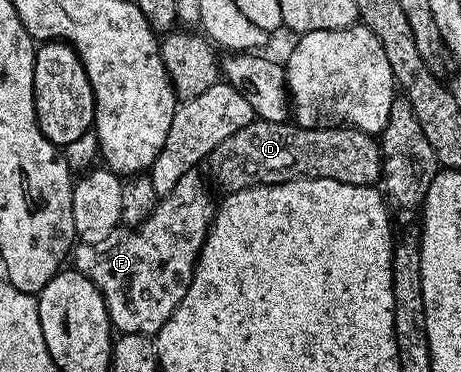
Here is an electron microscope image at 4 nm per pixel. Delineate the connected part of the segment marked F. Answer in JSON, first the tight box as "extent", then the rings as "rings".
{"extent":[72,171,216,337],"rings":[[[197,171],[184,174],[180,182],[148,214],[142,224],[119,226],[108,238],[95,244],[79,243],[72,252],[72,264],[93,282],[104,298],[111,325],[119,333],[157,337],[168,322],[194,277],[198,253],[210,235],[216,200],[210,197]]]}

